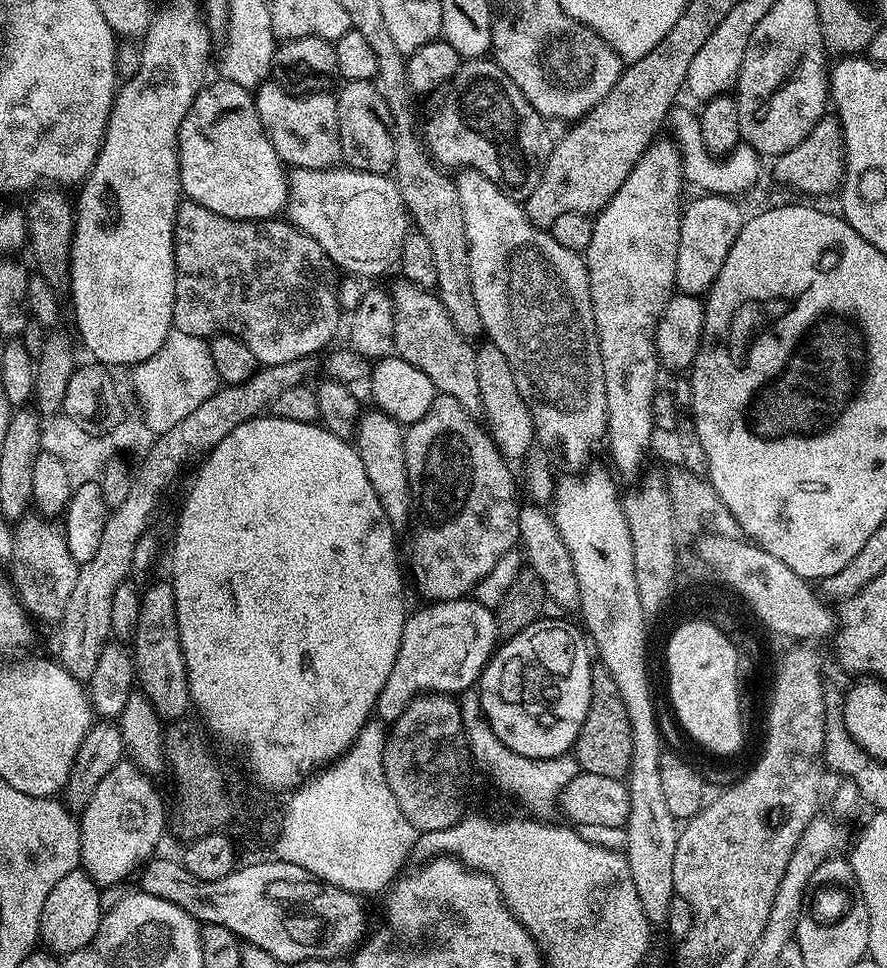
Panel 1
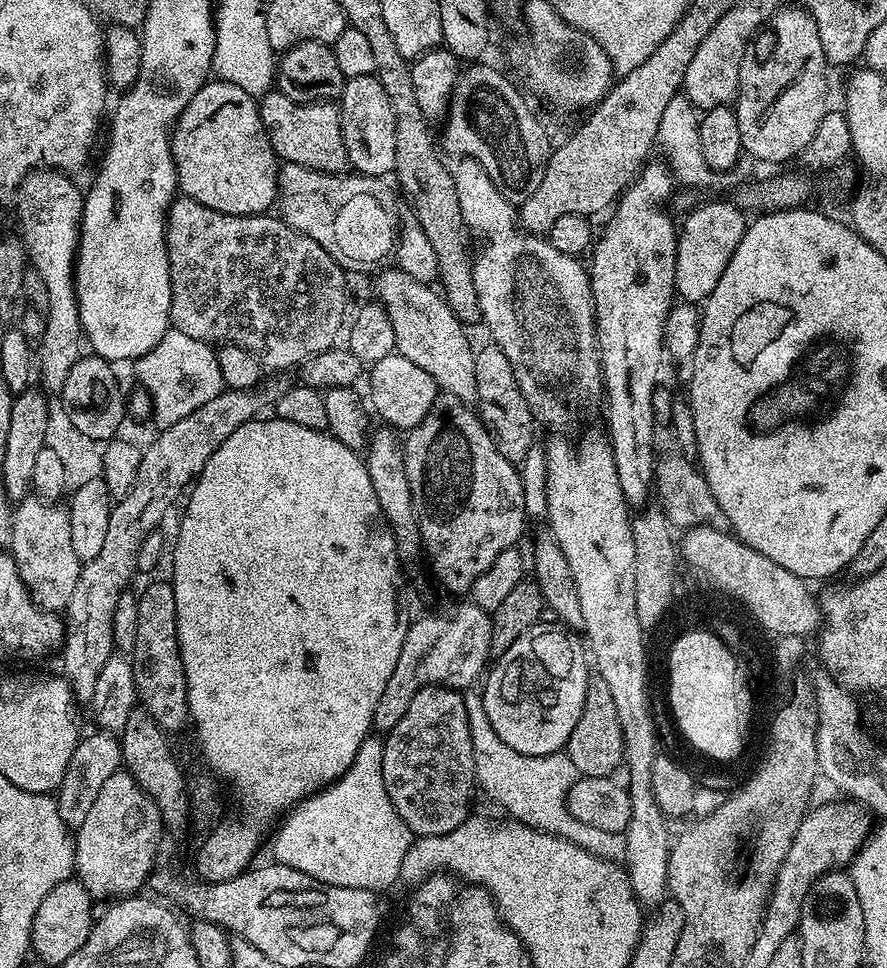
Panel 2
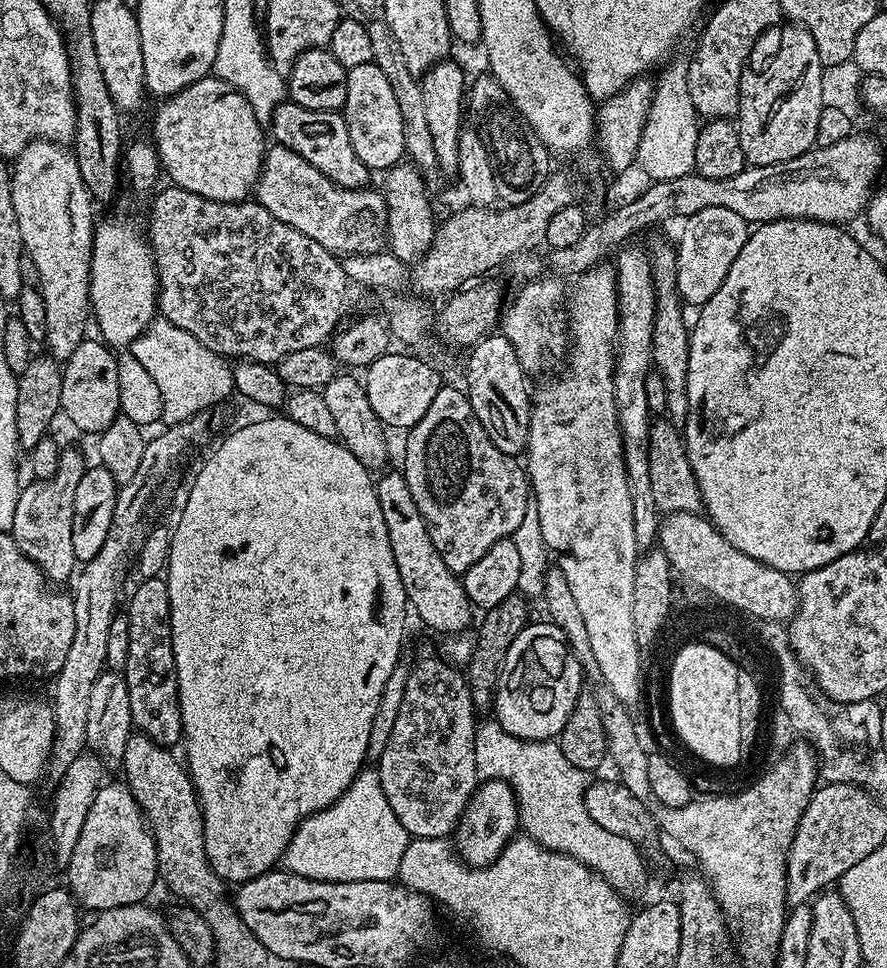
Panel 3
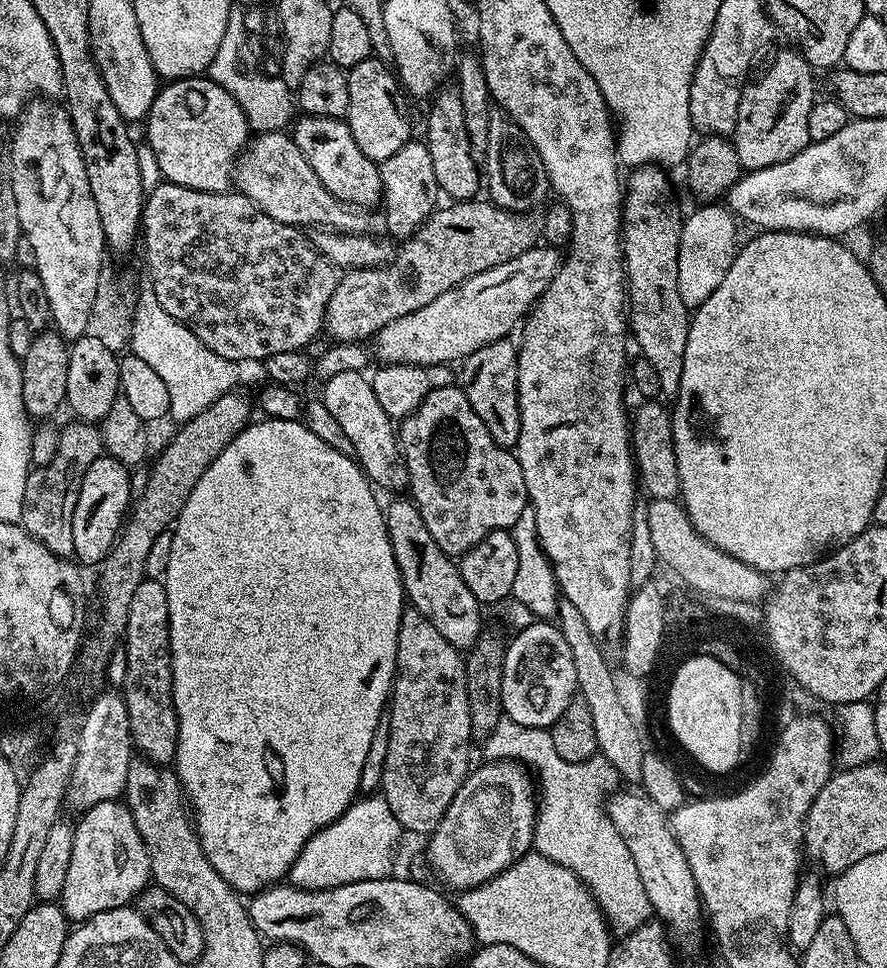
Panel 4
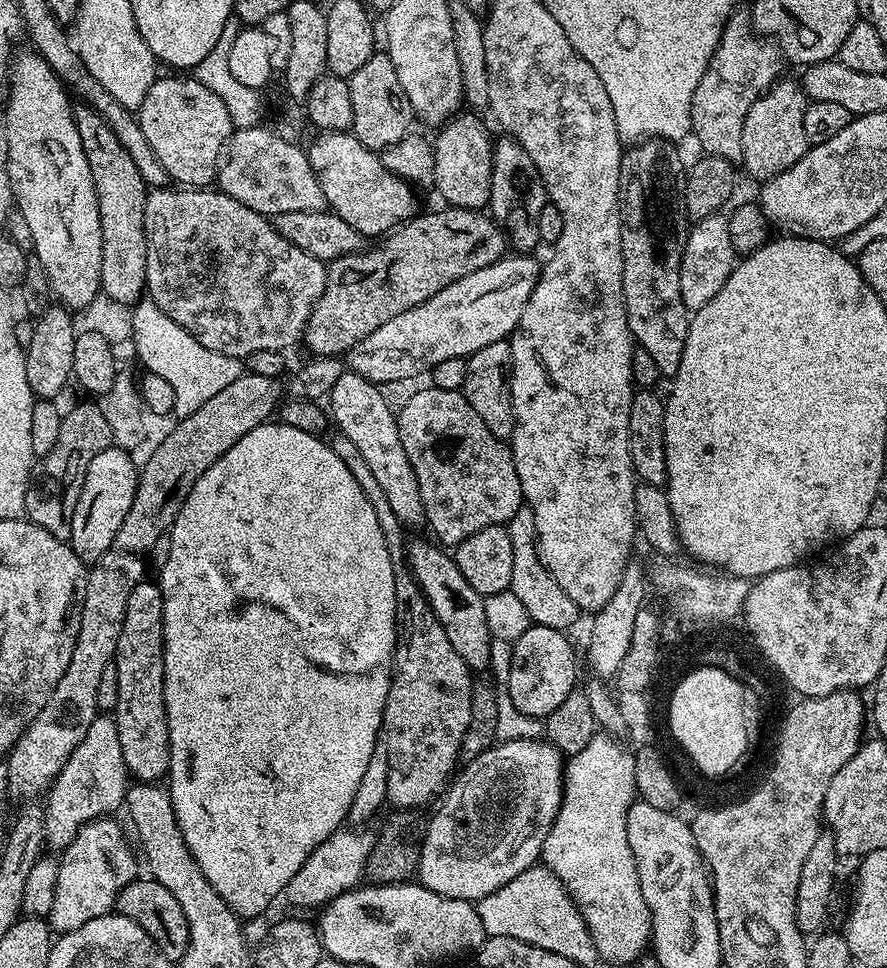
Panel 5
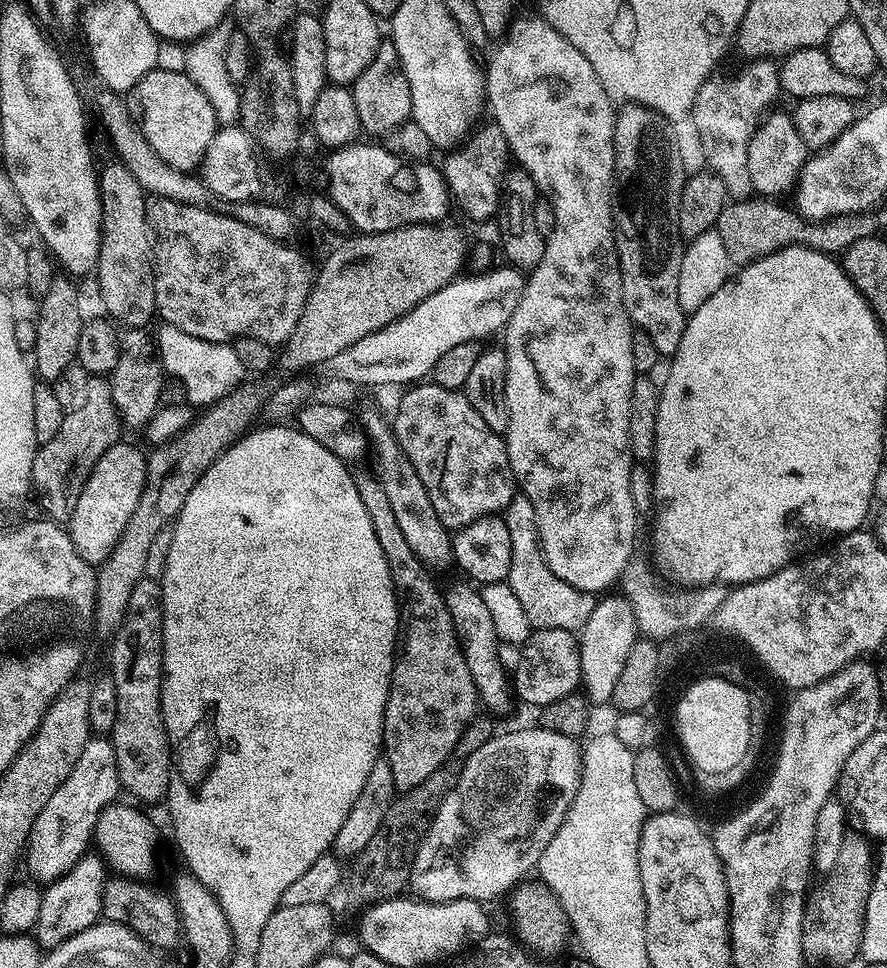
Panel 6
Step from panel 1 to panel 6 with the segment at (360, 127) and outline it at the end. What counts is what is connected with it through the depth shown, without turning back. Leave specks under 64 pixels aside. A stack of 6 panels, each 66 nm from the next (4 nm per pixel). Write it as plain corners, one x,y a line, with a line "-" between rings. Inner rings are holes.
381,39
370,66
366,66
362,74
358,74
358,78
350,87
354,107
358,110
358,122
365,133
372,135
369,137
383,138
398,126
409,123
412,115
410,82
406,82
406,74
402,70
398,50
392,39

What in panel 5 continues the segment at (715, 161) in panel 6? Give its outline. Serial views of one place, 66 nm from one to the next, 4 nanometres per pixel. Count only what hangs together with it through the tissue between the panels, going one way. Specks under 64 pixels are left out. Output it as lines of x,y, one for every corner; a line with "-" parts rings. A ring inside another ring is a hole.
747,11
733,12
692,99
691,135
700,139
707,155
739,161
742,154
742,122
746,122
746,114
756,99
776,83
783,73
780,71
784,64
786,57
781,45
775,39
765,38
756,32

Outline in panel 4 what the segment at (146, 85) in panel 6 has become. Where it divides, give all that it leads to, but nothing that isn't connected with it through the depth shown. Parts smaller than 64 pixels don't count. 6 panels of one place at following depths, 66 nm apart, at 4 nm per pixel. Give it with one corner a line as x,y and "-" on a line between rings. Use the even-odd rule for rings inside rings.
204,74
165,83
150,106
147,124
156,168
167,183
203,192
229,191
236,161
249,143
250,129
242,106
222,86

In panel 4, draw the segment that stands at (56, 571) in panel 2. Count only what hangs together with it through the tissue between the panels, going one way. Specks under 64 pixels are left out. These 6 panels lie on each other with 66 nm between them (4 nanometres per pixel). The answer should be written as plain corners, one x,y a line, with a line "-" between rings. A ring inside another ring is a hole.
73,423
60,428
54,462
41,468
33,467
29,471
20,519
24,529
38,542
42,542
42,546
65,558
71,557
74,550
74,506
78,506
82,478
86,478
90,462
102,455
101,429
95,423

